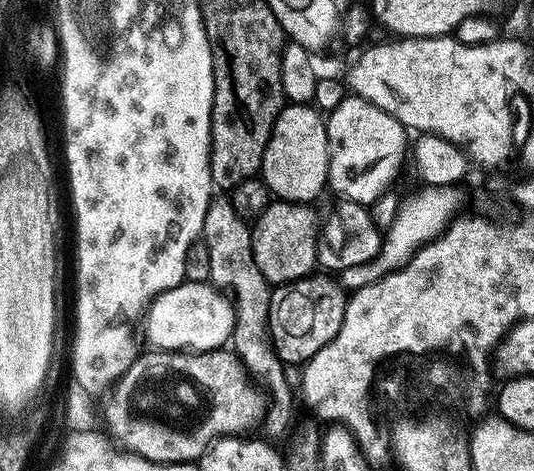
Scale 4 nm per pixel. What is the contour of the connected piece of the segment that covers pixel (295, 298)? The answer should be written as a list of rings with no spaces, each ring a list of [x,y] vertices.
[[[312,275],[291,281],[288,285],[274,286],[269,307],[269,323],[267,329],[271,333],[271,344],[279,360],[288,366],[302,366],[325,343],[329,343],[337,335],[343,322],[348,294],[334,281],[334,276]]]

